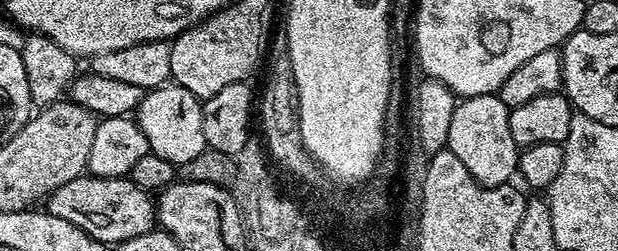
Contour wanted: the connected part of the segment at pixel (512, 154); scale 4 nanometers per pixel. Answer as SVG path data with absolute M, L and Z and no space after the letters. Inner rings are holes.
M481 94L460 99L453 110L453 119L449 121L446 151L457 154L465 170L469 170L477 183L486 188L512 183L519 167L521 149L517 142L513 142L509 130L510 113L511 109L501 102L499 95Z

